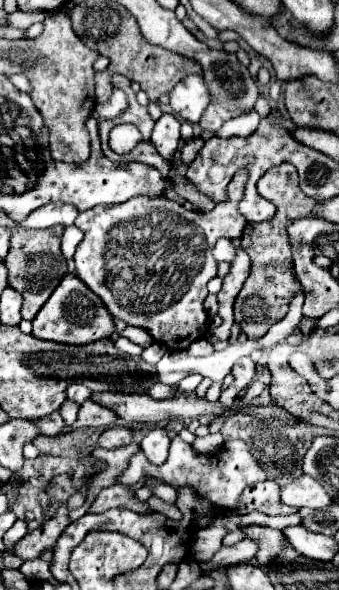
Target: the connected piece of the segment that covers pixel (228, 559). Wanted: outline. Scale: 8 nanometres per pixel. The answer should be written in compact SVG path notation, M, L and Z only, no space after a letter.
M242 540L234 546L222 546L208 562L198 562L198 564L200 564L202 574L208 574L212 570L226 568L230 564L234 566L234 564L240 564L244 560L252 560L256 550L258 550L258 544L254 540Z

